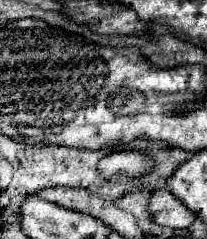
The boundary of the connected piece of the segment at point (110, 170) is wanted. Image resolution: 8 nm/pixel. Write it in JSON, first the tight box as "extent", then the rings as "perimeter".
{"extent":[97,151,153,179],"perimeter":[[[115,151],[107,157],[103,157],[99,161],[97,169],[101,171],[101,175],[105,179],[115,173],[125,173],[127,177],[135,177],[135,175],[149,173],[153,169],[153,161],[145,159],[137,151]]]}

